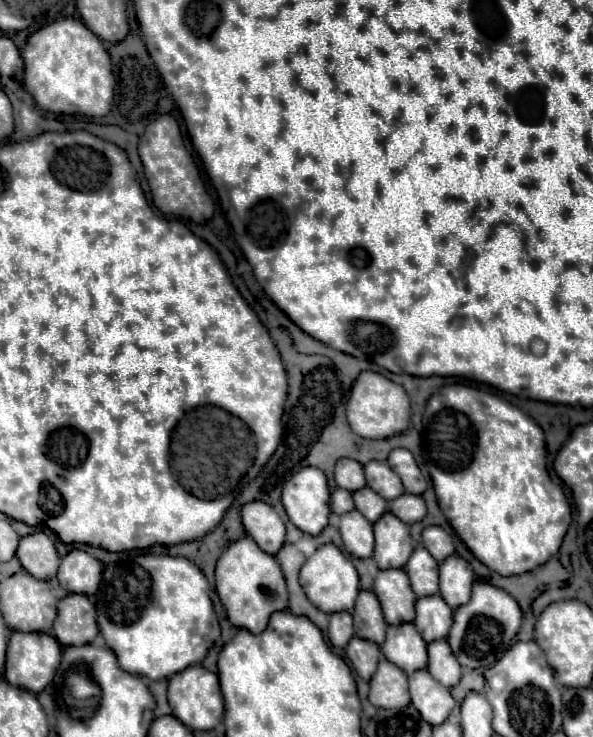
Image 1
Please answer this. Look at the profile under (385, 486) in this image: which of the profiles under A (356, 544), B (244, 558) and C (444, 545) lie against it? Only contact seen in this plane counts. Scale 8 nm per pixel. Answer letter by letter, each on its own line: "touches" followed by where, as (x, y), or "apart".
A: apart
B: apart
C: apart

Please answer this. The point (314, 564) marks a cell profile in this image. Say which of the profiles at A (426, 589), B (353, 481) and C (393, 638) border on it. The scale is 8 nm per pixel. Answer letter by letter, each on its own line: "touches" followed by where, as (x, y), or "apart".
A: apart
B: apart
C: apart

